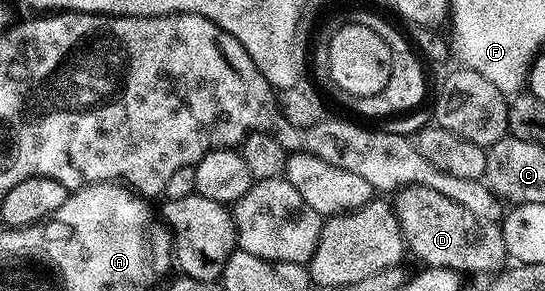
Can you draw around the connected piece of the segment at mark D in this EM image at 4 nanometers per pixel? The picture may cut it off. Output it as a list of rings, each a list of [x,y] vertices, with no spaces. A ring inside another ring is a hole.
[[[419,185],[406,186],[399,190],[394,199],[395,213],[405,237],[407,250],[422,261],[421,264],[435,269],[454,269],[457,273],[490,273],[501,270],[507,264],[506,248],[502,238],[502,230],[495,222],[485,221],[472,211],[464,211],[460,203],[453,203],[438,191]]]

